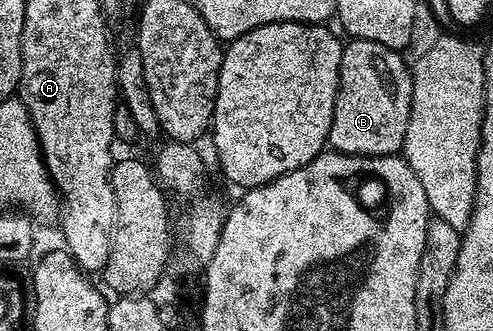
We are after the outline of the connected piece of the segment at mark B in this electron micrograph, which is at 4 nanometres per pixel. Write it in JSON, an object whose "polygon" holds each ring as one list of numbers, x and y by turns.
{"polygon":[[362,38,352,39,342,49,341,79,337,85,335,112,328,140,328,145,338,154,383,156,397,154,404,147,409,123,409,105,413,99,413,75,410,63,405,63,401,57,398,51]]}

